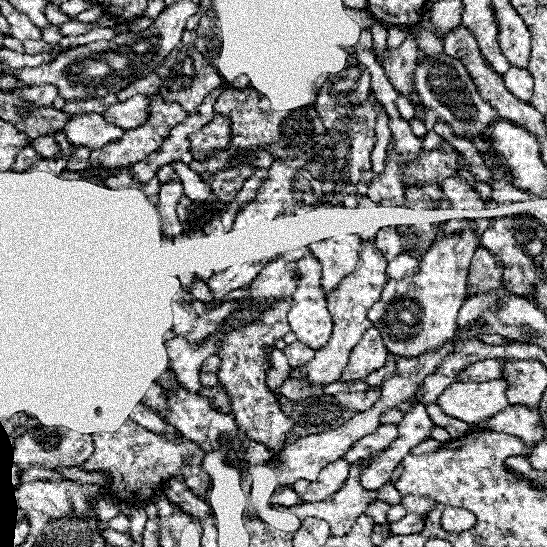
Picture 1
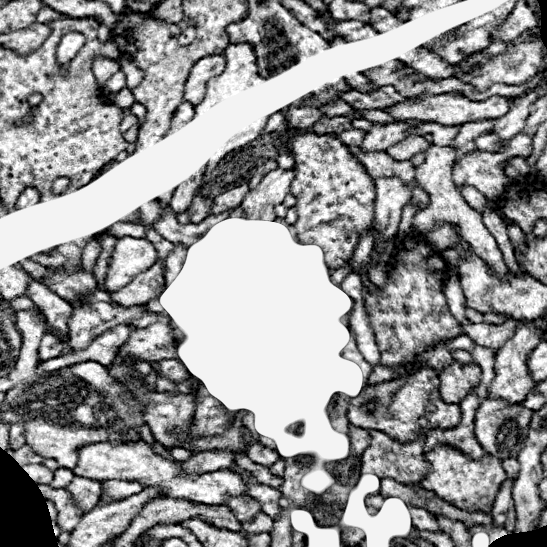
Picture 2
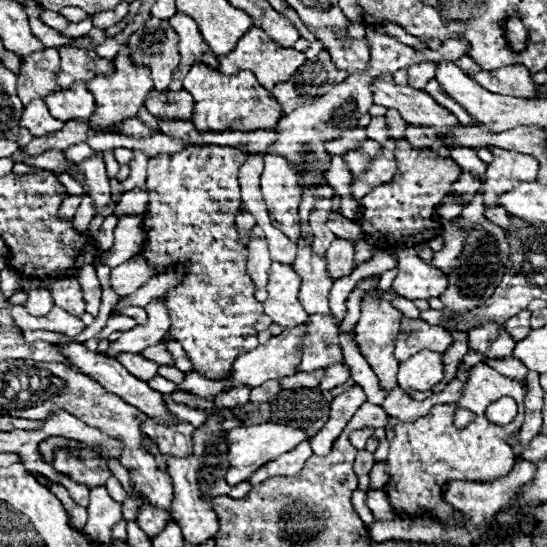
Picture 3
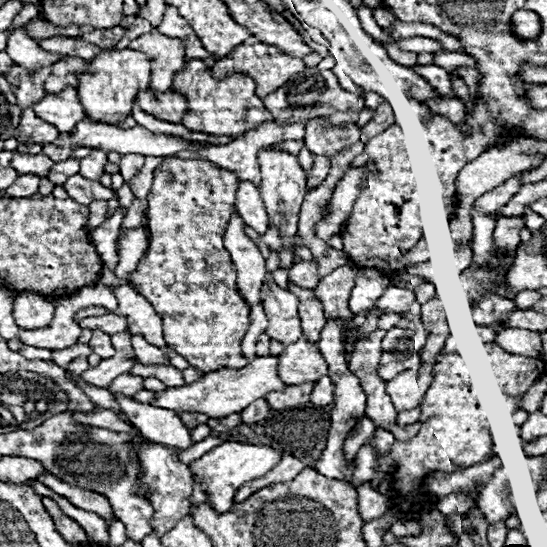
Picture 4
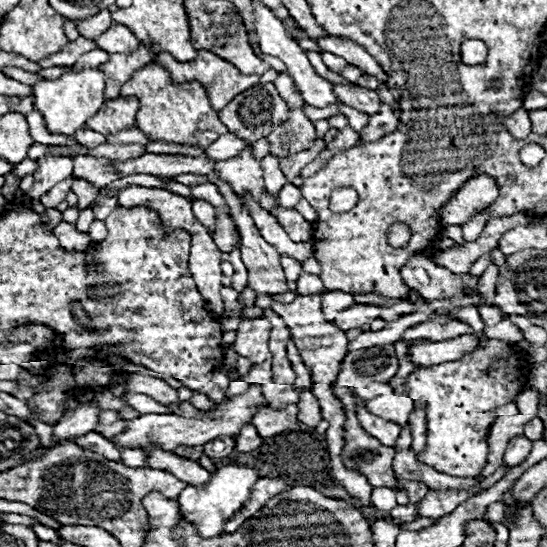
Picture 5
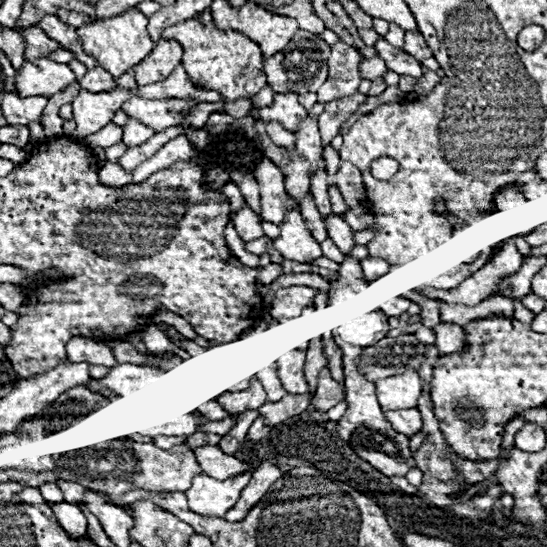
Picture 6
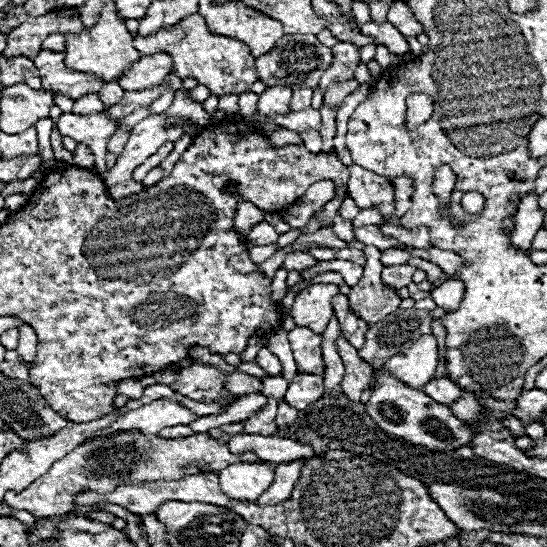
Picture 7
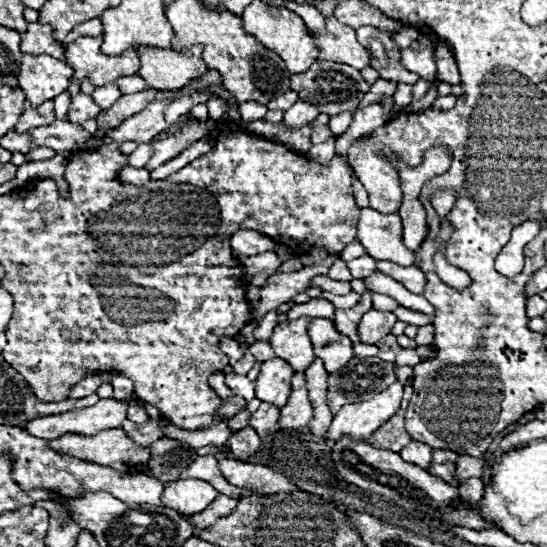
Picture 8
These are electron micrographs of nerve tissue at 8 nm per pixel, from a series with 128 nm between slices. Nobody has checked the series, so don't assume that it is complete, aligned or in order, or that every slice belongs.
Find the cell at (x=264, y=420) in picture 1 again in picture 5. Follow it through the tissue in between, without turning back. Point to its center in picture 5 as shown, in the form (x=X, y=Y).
(x=142, y=295)

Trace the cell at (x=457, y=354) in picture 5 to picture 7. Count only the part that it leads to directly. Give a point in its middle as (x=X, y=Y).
(x=449, y=296)

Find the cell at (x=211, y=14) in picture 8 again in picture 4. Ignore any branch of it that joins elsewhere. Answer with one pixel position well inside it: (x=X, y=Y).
(x=226, y=108)

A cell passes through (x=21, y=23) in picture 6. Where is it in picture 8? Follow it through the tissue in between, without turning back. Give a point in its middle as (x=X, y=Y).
(x=64, y=13)

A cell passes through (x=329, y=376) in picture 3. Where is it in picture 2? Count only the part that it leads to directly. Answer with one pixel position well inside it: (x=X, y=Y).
(x=198, y=210)

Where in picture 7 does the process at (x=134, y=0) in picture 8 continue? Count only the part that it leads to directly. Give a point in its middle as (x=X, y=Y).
(x=107, y=51)

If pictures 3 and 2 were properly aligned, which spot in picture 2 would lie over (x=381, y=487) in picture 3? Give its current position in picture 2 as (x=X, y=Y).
(x=109, y=94)

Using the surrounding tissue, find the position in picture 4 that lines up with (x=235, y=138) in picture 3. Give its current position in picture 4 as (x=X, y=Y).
(x=229, y=150)

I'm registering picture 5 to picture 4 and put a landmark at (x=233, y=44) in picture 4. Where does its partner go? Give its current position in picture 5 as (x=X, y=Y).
(x=187, y=63)

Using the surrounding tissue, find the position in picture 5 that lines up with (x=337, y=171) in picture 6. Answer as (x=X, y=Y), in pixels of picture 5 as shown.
(x=299, y=211)

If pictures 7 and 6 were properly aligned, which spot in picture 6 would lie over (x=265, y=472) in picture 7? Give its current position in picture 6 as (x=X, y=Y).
(x=230, y=492)

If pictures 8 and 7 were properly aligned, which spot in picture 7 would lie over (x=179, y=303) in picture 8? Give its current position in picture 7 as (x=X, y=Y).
(x=195, y=298)

